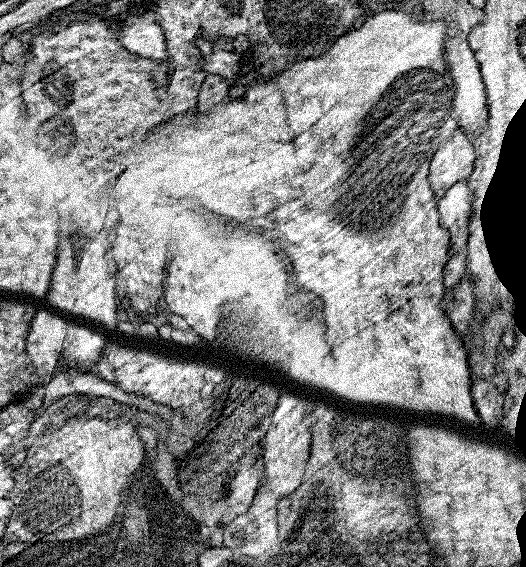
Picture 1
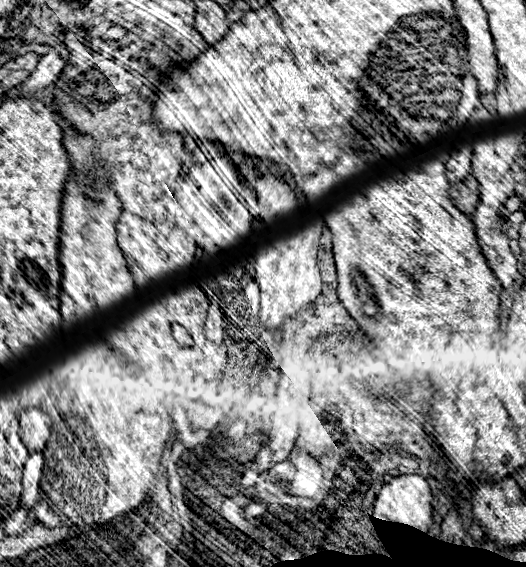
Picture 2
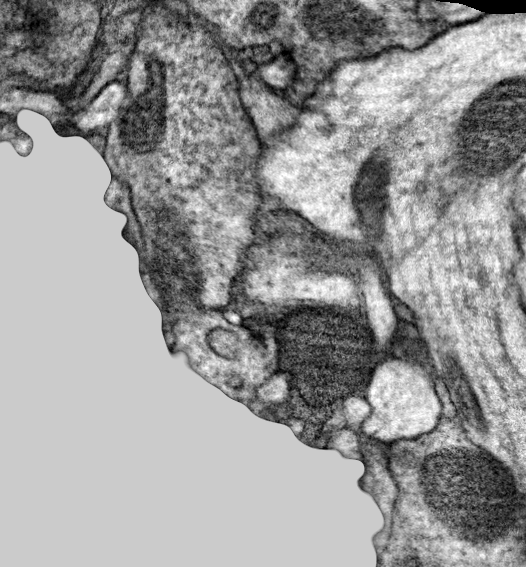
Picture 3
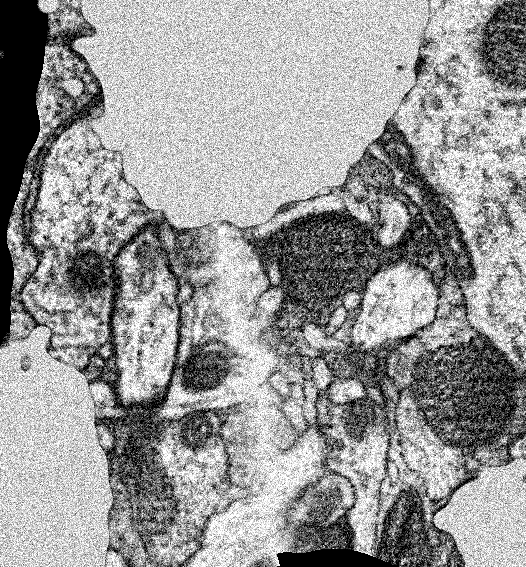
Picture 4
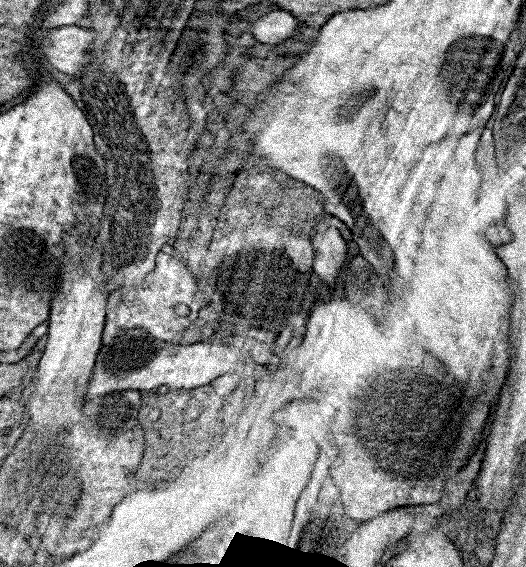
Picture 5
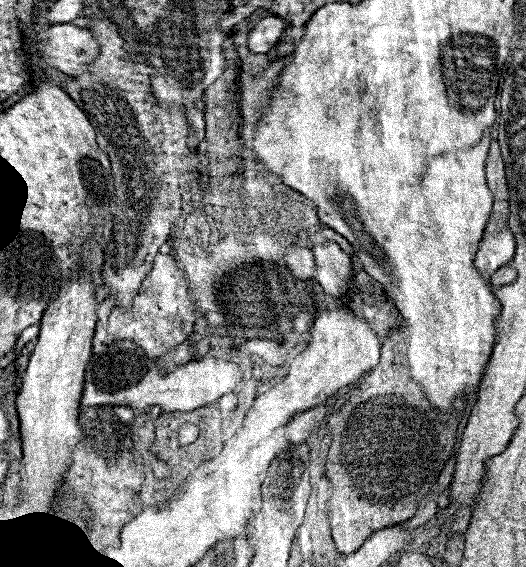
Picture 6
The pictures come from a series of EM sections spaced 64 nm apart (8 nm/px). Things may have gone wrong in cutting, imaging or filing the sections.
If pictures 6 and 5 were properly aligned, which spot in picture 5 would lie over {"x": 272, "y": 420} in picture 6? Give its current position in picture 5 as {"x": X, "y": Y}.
{"x": 271, "y": 403}

